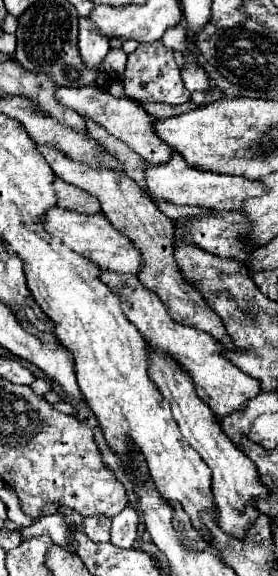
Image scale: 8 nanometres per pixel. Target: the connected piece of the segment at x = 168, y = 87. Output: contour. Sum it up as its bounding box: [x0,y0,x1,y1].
[122,41,190,105]

